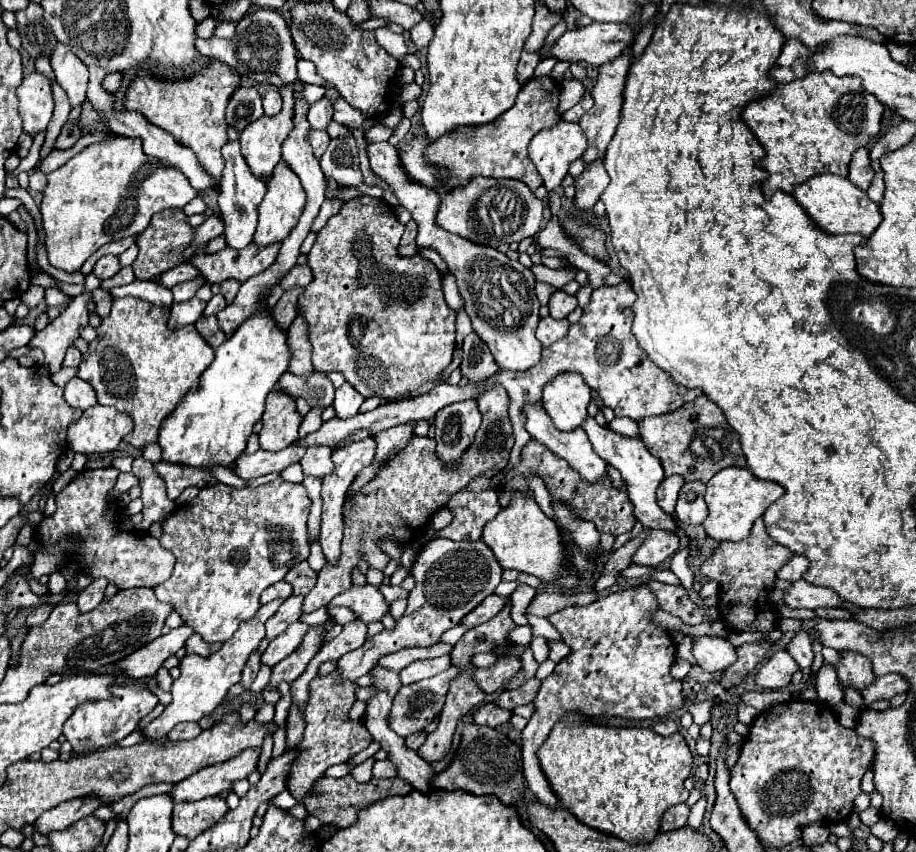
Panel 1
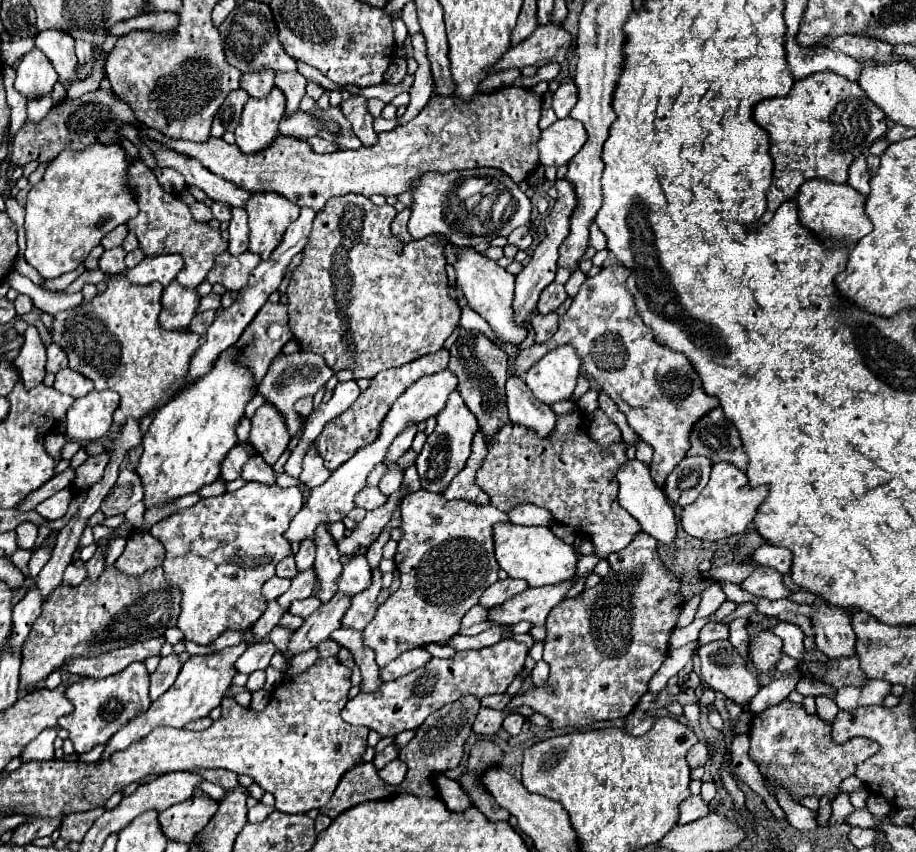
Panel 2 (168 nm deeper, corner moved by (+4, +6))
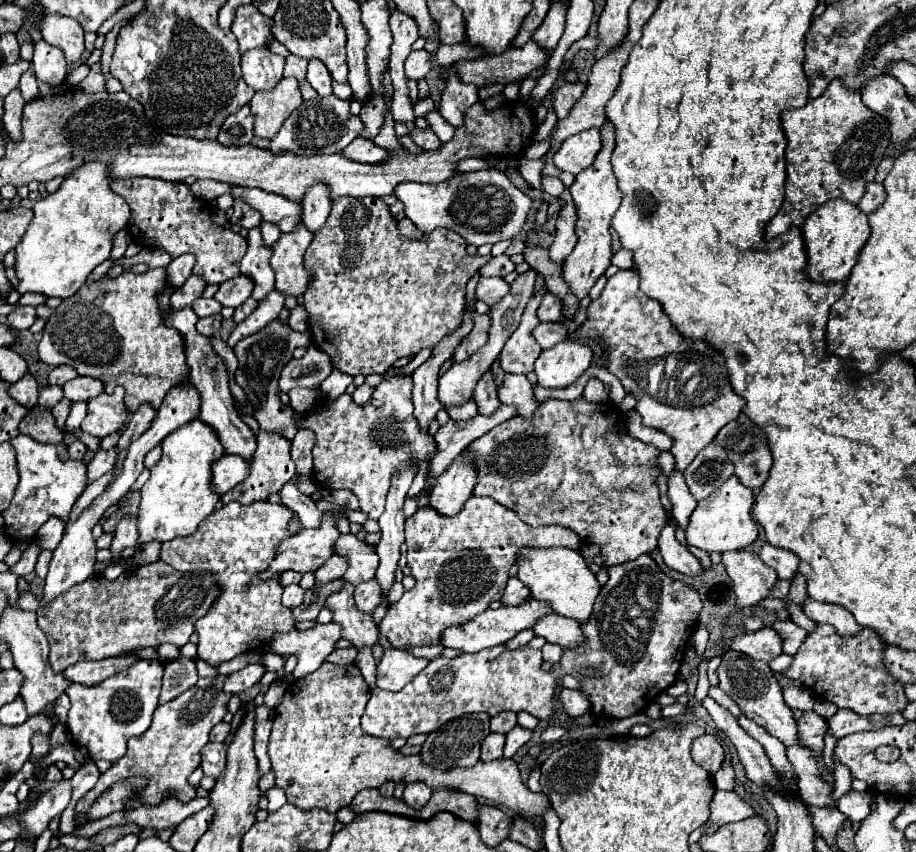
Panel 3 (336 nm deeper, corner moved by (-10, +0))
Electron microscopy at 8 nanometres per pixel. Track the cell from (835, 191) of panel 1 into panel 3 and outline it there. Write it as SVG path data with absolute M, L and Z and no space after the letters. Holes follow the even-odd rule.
M836 198L818 206L804 220L802 234L806 242L806 254L808 254L808 272L812 280L824 280L824 282L846 280L858 262L858 254L862 252L862 248L870 238L868 214L862 212L856 204Z

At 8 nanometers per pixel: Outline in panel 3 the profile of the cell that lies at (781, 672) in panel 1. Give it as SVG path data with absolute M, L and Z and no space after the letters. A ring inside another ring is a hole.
M762 628L754 634L742 634L732 644L734 650L744 652L760 662L772 662L782 654L782 638L772 628Z

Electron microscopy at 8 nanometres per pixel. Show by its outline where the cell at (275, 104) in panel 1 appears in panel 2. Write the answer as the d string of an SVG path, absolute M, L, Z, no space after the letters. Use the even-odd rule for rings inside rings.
M268 68L260 72L244 72L240 76L240 88L244 88L254 98L266 98L272 86L274 86L274 72L268 72Z

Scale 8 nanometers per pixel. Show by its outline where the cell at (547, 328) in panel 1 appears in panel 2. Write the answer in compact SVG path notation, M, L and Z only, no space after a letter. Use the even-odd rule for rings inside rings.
M536 314L532 318L532 328L536 332L536 342L542 344L546 340L550 340L556 332L556 326L558 326L558 314Z

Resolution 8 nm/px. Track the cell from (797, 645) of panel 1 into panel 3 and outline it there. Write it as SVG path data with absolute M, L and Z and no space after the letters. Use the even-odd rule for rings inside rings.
M778 620L778 622L774 622L774 626L772 626L780 636L782 636L782 640L784 640L784 646L782 646L782 650L786 652L786 654L796 654L798 650L800 650L800 646L804 644L804 640L806 640L806 630L804 628L800 628L798 624L794 624L792 620L786 620L786 622L782 622L782 620Z

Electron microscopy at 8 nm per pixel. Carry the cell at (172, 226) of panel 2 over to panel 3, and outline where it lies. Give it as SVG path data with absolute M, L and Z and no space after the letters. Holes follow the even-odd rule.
M116 178L112 182L112 190L116 194L120 194L130 210L132 210L132 218L128 224L128 232L132 236L132 240L138 246L144 248L160 248L164 252L168 252L172 258L190 252L196 256L196 266L194 266L194 274L202 276L208 284L222 284L224 280L230 280L234 276L240 274L240 260L246 254L246 240L232 232L230 228L220 228L210 220L210 202L196 198L190 194L190 188L184 182L166 182L162 178Z

